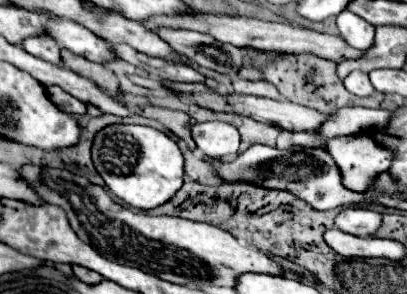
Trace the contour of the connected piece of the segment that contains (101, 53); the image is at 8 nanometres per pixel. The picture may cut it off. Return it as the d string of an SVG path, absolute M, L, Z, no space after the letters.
M45 20L45 28L53 40L57 40L61 46L69 48L75 54L85 56L91 62L109 64L117 60L115 52L111 52L111 46L107 40L95 36L93 32L87 32L81 24L75 24L71 20Z

